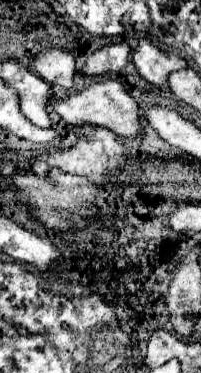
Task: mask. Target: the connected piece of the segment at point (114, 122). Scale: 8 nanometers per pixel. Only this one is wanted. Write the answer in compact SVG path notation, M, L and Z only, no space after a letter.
M101 78L95 84L83 88L81 92L67 94L63 98L53 96L51 108L67 122L73 124L75 130L79 132L81 126L91 124L91 126L105 126L111 132L119 136L141 136L141 126L139 126L139 106L137 102L129 96L129 92L123 88L121 82L111 80L111 78Z

